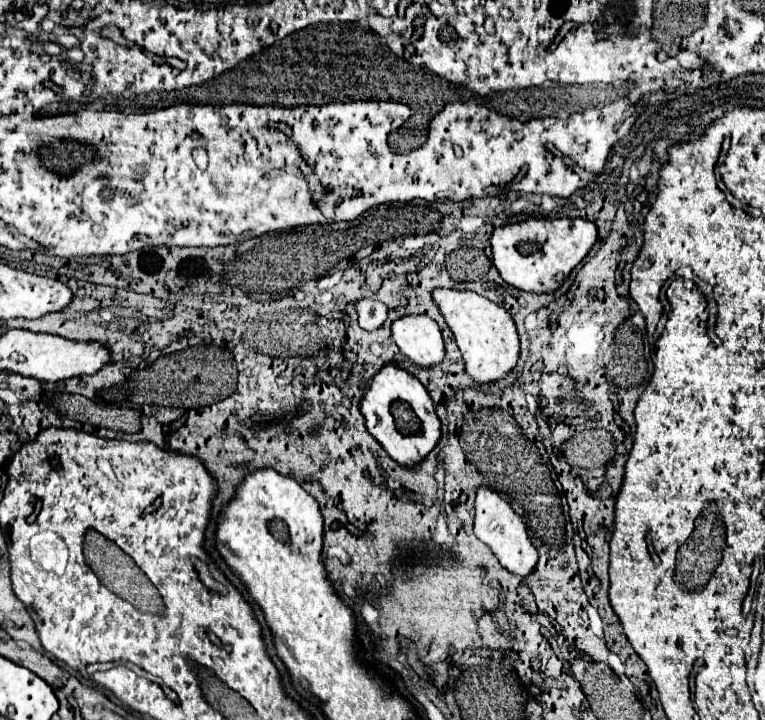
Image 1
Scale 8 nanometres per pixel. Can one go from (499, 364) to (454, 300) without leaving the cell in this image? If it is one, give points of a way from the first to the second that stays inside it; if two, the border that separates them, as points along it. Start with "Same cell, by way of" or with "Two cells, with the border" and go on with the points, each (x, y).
Same cell, by way of (501, 353)

